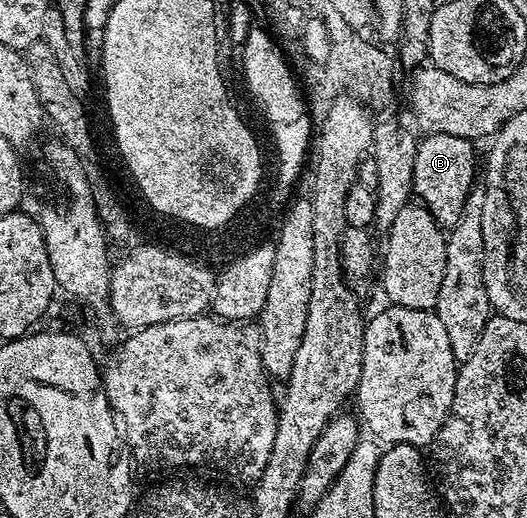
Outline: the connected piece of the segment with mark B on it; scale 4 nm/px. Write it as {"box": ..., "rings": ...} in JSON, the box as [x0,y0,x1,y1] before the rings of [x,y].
{"box":[413,134,476,231],"rings":[[[428,134],[419,142],[417,148],[417,164],[413,164],[414,197],[435,218],[435,222],[444,231],[458,225],[461,212],[465,208],[465,200],[471,187],[476,185],[475,150],[472,139],[461,136]]]}

